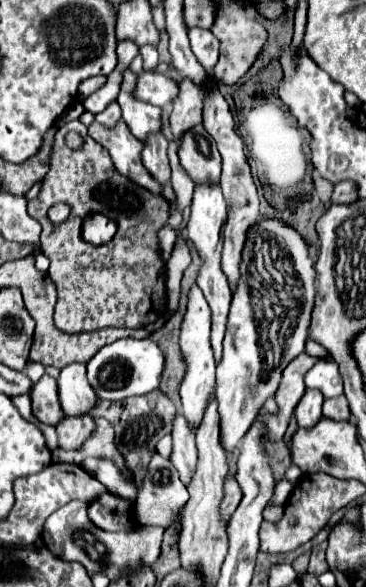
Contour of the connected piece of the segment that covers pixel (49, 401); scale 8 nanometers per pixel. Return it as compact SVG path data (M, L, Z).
M43 375L39 383L35 383L31 391L31 401L33 401L33 415L47 425L57 425L65 415L59 405L59 395L57 395L57 381L49 375Z

